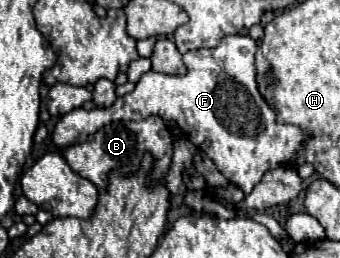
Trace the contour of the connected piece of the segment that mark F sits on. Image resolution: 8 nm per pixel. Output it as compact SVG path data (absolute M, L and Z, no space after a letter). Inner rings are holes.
M238 34L224 36L216 48L190 50L184 54L184 64L188 68L186 76L168 76L150 70L142 74L130 94L120 96L110 108L76 108L62 116L54 126L50 144L54 148L82 144L108 122L144 120L150 114L158 114L164 120L174 118L190 142L198 144L214 160L226 180L238 184L248 194L266 170L288 166L306 138L296 126L278 126L274 110L260 96L254 68L256 48L250 36Z

